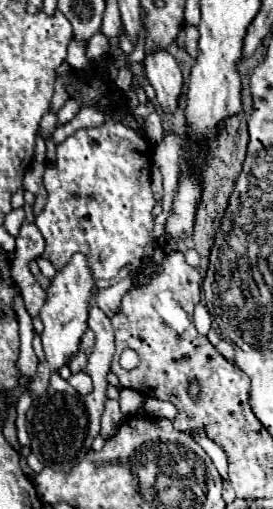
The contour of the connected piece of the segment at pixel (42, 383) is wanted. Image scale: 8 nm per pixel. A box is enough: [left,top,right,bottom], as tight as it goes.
[29,254,95,396]

